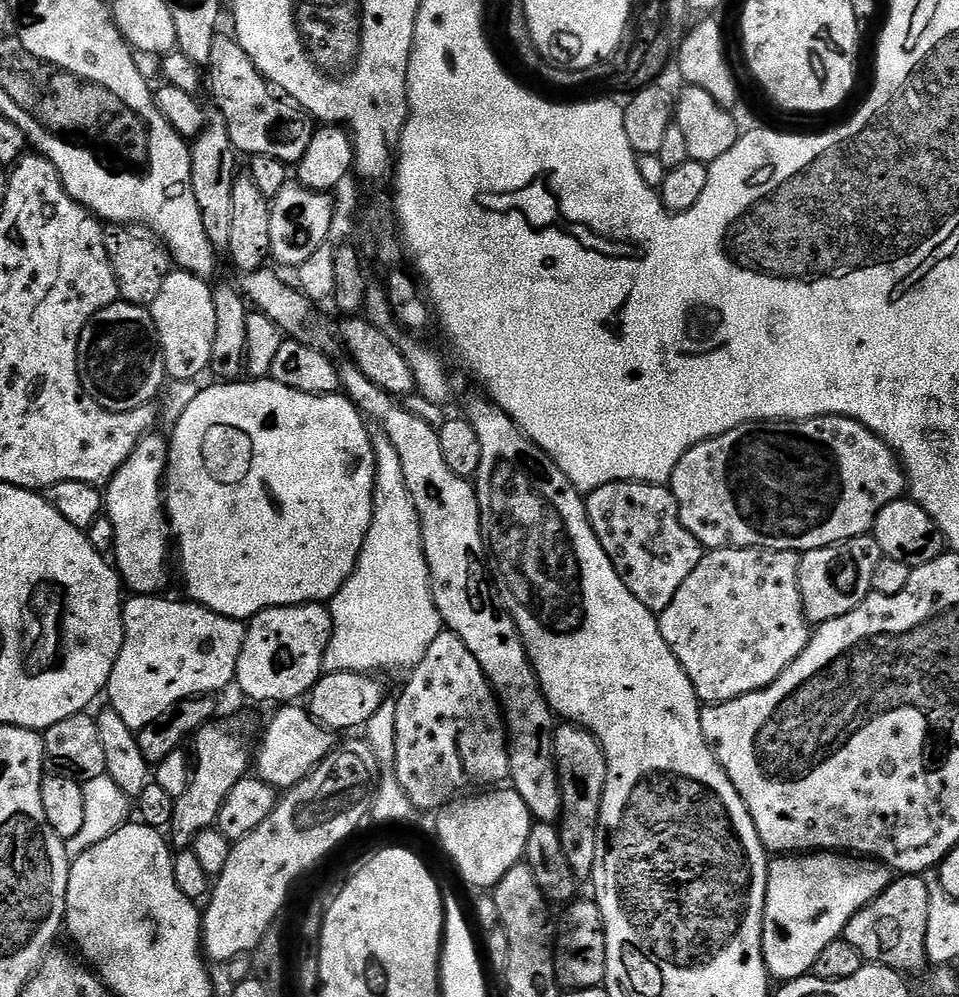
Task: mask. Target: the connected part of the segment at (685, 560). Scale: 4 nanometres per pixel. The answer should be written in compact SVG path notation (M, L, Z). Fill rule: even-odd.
M615 480L587 493L586 503L594 534L630 594L652 612L664 612L705 553L698 538L682 524L671 487Z

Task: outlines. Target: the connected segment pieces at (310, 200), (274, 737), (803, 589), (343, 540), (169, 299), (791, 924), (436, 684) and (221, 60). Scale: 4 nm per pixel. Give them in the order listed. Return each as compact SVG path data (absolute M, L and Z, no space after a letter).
M289 180L271 201L270 250L271 259L292 270L299 268L323 247L332 234L333 197L327 192L303 188L299 182Z
M280 706L268 720L264 728L264 737L259 737L258 747L254 752L254 768L260 779L271 788L287 790L302 778L309 776L334 747L333 733L321 726L311 712L304 706Z
M870 534L803 553L800 558L800 593L809 621L819 626L834 618L842 618L853 612L867 596L873 595L874 570L878 570L878 562L884 557L878 542Z
M271 378L216 382L213 388L202 389L176 420L176 429L170 435L168 470L164 478L164 507L174 537L174 556L180 559L187 599L241 622L251 620L268 608L332 602L338 590L346 586L350 574L354 574L366 534L370 534L370 526L376 515L376 448L372 445L368 428L370 424L364 413L343 394L306 394L302 390L290 390L290 386L282 386L282 382Z
M172 270L166 282L162 282L158 298L154 298L150 306L160 348L164 352L164 370L171 379L173 376L176 380L192 380L209 371L216 329L213 291L213 285L205 277Z
M809 852L807 854L780 854L769 863L766 910L764 911L764 961L768 967L769 977L777 981L797 980L812 971L818 954L830 946L830 942L841 939L844 928L874 898L878 898L892 883L894 873L886 864L871 858L861 858L856 854L839 852Z
M441 630L438 638L434 638L434 642L430 642L430 650L426 650L422 662L418 662L415 668L411 669L409 676L412 677L405 682L404 689L400 692L400 697L395 697L394 700L396 706L396 717L394 718L396 763L394 765L394 774L398 778L402 790L406 790L406 794L410 798L413 807L418 810L420 808L439 810L445 804L459 797L465 790L484 790L489 786L503 785L512 774L510 770L510 754L508 753L508 726L504 722L504 710L500 707L500 701L496 695L495 688L493 688L492 683L486 678L482 666L478 666L478 658L474 658L474 654L470 654L466 642L462 642L462 638L458 638L458 634Z
M217 35L210 71L210 88L212 84L212 96L216 99L214 108L224 115L237 153L244 155L245 152L248 158L278 158L289 166L299 164L317 129L304 107L269 84L268 79L254 66L250 54L246 54L239 40L231 35Z

